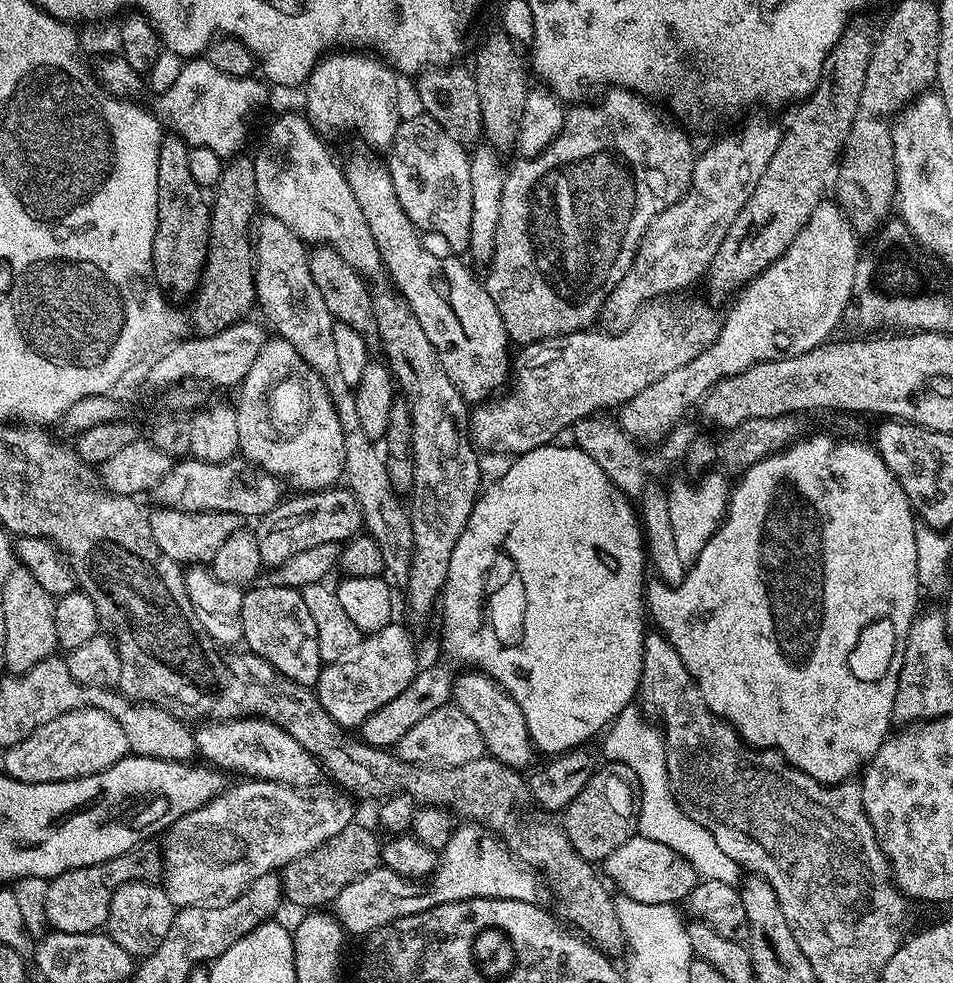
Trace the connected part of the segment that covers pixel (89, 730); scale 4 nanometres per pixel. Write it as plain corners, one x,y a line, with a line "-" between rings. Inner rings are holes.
71,708
66,714
45,724
39,724
22,742
3,749
7,775
28,784
41,784
55,780
73,780
114,766
129,755
126,733
110,714
97,708

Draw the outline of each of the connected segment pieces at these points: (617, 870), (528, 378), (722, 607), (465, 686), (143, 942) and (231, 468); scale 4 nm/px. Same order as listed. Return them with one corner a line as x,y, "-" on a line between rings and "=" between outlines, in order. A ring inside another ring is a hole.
639,834
622,842
614,854
605,858
602,872
613,885
616,883
620,887
619,891
623,895
642,903
679,905
687,901
698,883
694,866
682,854
670,850
670,846
662,846
662,842
654,842
654,838
=
668,298
653,300
638,313
628,328
620,332
585,330
565,336
547,336
544,340
523,345
519,349
520,357
517,360
515,357
507,391
487,402
477,403
471,409
470,431
477,449
489,453
519,454
541,448
543,444
553,443
559,432
567,433
579,420
599,413
596,412
599,408
615,409
627,404
634,394
642,394
646,386
658,382
662,374
670,374
670,370
678,370
678,366
686,366
686,362
698,358
702,350
709,348
720,337
721,317
716,317
714,309
700,306
692,300
680,300
677,304
672,302
=
816,432
809,440
797,439
795,443
787,448
780,449
779,452
773,452
772,455
759,460
754,466
750,466
746,471
739,473
737,484
733,483
730,488
728,498
728,511
724,521
721,522
719,530
712,535
710,542
706,542
706,546
702,546
702,554
698,554
698,558
685,571
684,580
675,586
659,586
660,588
649,587
646,592
646,612
657,629
662,630
662,635
674,646
674,650
678,650
678,658
682,658
682,662
686,666
686,670
690,670
690,674
694,678
694,682
698,686
698,690
702,694
702,698
706,698
706,706
710,706
710,710
715,716
722,717
728,721
742,739
748,745
754,748
775,748
777,752
789,760
798,770
802,770
806,774
810,774
810,778
814,778
823,784
842,784
853,779
852,776
861,771
867,765
869,760
874,758
874,754
878,754
878,750
884,745
884,741
890,735
888,727
894,724
892,707
894,706
894,698
898,690
898,674
902,670
902,658
906,650
906,638
910,634
910,626
918,615
916,603
920,600
920,576
922,570
918,566
918,546
916,545
916,530
918,527
917,517
912,510
912,504
906,498
906,494
902,490
902,486
896,482
894,474
886,466
886,462
880,453
876,451
871,443
863,444
860,440
831,440
824,432
=
464,670
457,680
451,681
452,700
466,714
466,718
474,721
478,726
478,734
482,734
487,755
494,757
498,762
517,770
524,767
532,760
534,749
532,739
526,730
526,718
522,718
522,710
518,710
518,702
510,698
499,684
479,670
=
146,880
126,882
118,886
118,890
114,890
114,898
110,898
106,935
134,958
149,956
162,942
162,938
166,938
177,911
176,904
170,902
170,894
166,894
159,883
=
184,458
173,463
171,470
158,482
156,488
152,489
150,496
157,501
157,505
166,508
177,508
183,512
229,512
238,514
242,518
259,518
265,516
270,510
274,510
282,499
281,481
256,467
251,460
233,458
222,462
206,462
195,458

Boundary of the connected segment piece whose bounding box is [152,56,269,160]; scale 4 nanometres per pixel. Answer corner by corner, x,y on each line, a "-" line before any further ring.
191,57
185,61
178,75
177,81
164,94
155,97
152,105
157,119
168,127
175,135
183,138
189,147
206,147
223,160
229,159
245,148
244,142
248,134
250,116
267,100
269,85
265,81
258,81
254,76
236,78
217,70
207,58

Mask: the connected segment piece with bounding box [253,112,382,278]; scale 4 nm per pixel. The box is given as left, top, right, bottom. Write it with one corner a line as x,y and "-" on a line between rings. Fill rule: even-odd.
284,112
274,121
260,148
255,154
255,186
257,201
263,211
278,222
286,222
290,230
299,240
312,246
327,246
342,254
354,270
371,278
381,271
380,251
374,242
374,234
370,234
370,226
366,226
366,217
358,206
358,198
354,198
354,190
350,190
350,182
346,182
343,167
332,161
332,152
323,144
321,133
312,127
307,115
296,112

